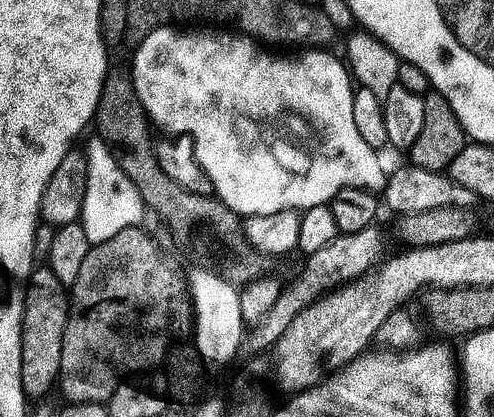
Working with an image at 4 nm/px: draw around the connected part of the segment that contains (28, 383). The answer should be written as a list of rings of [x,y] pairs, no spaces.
[[[38,269],[33,272],[32,283],[26,296],[26,308],[22,314],[22,387],[31,400],[42,399],[55,388],[58,375],[62,372],[64,357],[64,333],[68,329],[70,316],[70,300],[67,292],[60,286],[58,279],[48,269]]]

